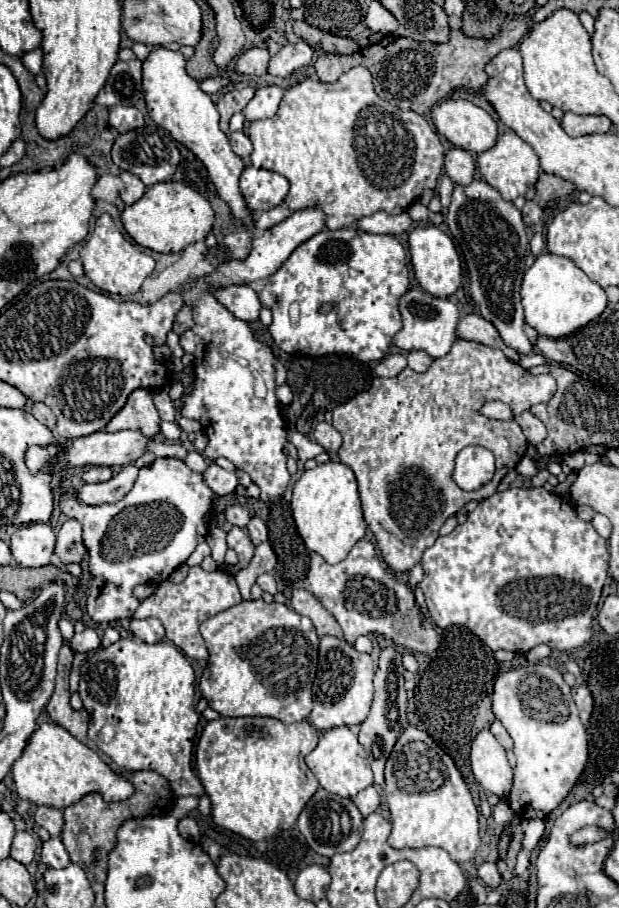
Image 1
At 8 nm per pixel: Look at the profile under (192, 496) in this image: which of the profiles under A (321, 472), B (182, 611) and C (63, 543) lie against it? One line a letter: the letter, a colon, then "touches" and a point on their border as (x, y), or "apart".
A: apart
B: touches (135, 610)
C: touches (83, 540)

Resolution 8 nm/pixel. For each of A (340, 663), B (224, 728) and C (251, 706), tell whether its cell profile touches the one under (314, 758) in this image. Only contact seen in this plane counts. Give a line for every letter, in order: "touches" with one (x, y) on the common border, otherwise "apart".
A: touches (337, 726)
B: touches (307, 764)
C: apart

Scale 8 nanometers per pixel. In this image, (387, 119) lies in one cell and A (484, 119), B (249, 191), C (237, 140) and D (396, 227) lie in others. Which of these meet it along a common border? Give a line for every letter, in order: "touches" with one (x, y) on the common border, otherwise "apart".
A: touches (436, 129)
B: touches (277, 173)
C: touches (251, 143)
D: touches (379, 211)

